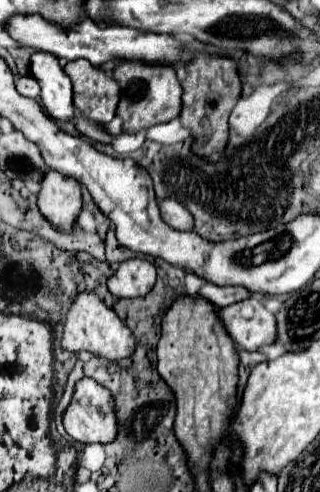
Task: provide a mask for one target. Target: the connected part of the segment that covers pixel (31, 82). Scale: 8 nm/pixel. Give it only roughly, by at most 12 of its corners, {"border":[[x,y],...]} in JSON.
{"border":[[22,76],[16,88],[22,96],[38,98],[40,86],[36,78]]}

